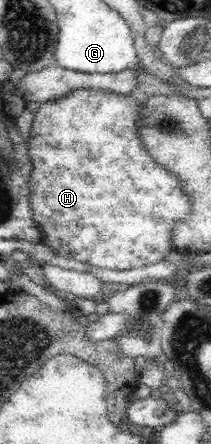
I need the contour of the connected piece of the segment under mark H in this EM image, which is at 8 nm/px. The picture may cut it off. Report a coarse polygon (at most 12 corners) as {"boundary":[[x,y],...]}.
{"boundary":[[72,90],[27,139],[42,243],[163,261],[192,203],[139,143],[142,101]]}

